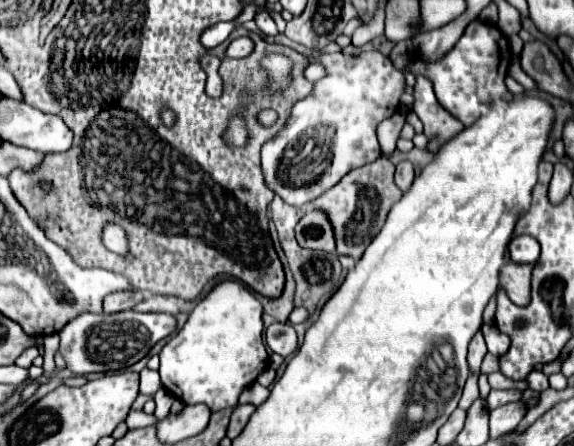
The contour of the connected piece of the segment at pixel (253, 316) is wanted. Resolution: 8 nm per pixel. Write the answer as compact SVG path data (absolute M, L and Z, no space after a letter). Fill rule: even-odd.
M238 281L216 285L190 313L184 327L160 351L164 387L182 403L204 403L212 413L236 407L240 393L266 369L268 353L262 341L262 305Z

